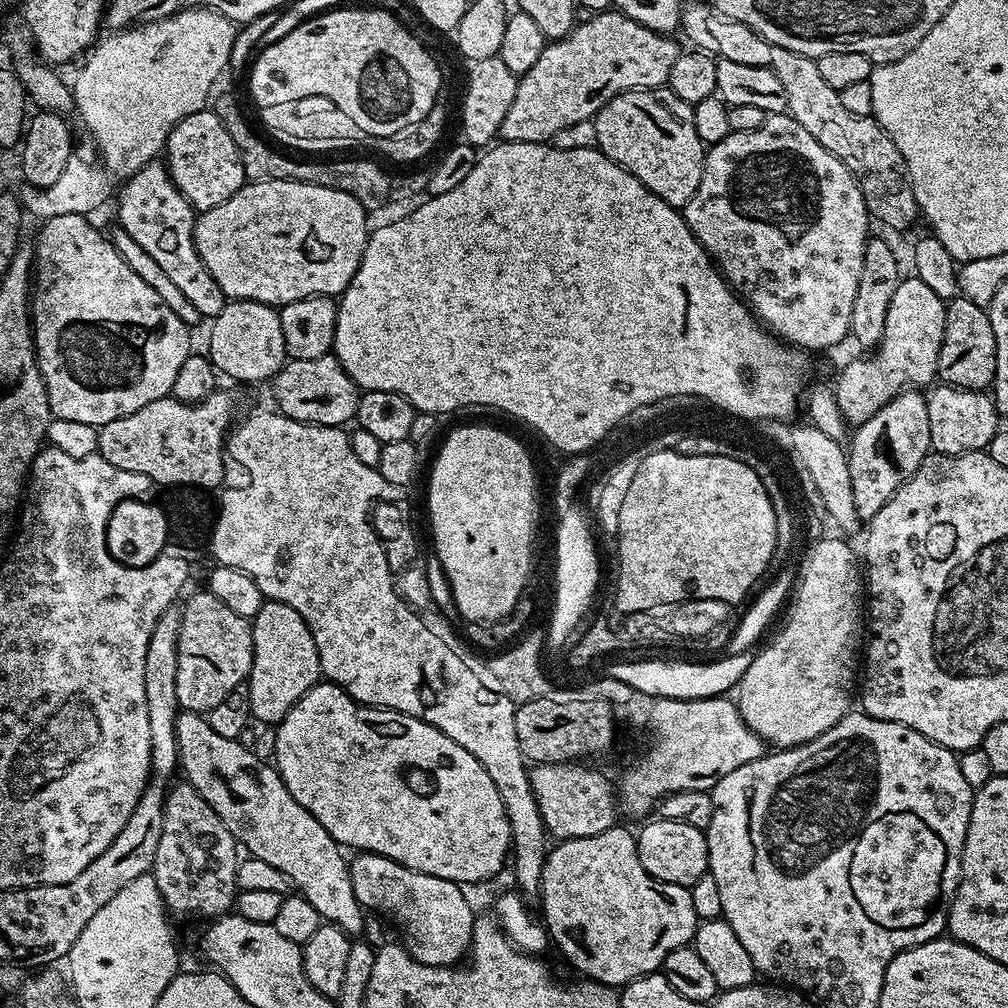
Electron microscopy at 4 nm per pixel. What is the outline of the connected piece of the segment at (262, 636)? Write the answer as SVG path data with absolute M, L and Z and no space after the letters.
M268 600L258 610L258 614L251 617L252 625L252 675L246 683L250 694L250 706L253 717L264 724L275 726L286 718L288 711L299 702L313 686L321 683L322 673L318 646L314 646L314 638L298 610L286 606L277 600Z

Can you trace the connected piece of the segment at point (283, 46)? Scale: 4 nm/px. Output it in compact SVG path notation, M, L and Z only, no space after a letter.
M339 6L331 11L324 11L312 19L308 19L304 24L292 32L284 32L279 38L273 39L268 48L259 49L256 61L252 64L252 73L248 76L248 92L252 95L253 105L257 109L264 104L276 104L276 100L283 100L288 96L288 88L298 88L298 96L308 96L308 92L328 92L328 96L336 100L336 104L340 104L340 108L344 108L344 112L348 112L349 116L353 116L356 124L364 124L364 128L368 128L368 132L392 132L398 134L398 130L406 130L406 126L414 126L414 122L418 122L422 118L426 118L433 106L438 103L436 96L440 92L440 68L436 65L436 60L420 45L420 40L416 36L411 36L394 17L388 12L383 12L380 8L346 8Z

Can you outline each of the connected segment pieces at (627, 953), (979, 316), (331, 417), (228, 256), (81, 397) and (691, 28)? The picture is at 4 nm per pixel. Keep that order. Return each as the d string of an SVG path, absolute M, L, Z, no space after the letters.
M617 826L610 830L602 830L602 834L590 834L590 838L574 838L573 840L561 840L549 851L547 858L544 859L544 869L542 870L542 886L538 903L544 907L542 923L548 929L551 943L560 947L560 952L581 972L581 977L597 984L609 986L623 986L632 980L637 980L640 976L649 976L650 973L663 969L666 954L672 950L678 950L691 945L692 937L696 935L697 918L694 914L694 902L692 893L689 889L682 886L674 886L670 882L655 880L650 874L646 874L646 866L638 858L638 846L636 836L628 833L623 826Z
M957 294L953 300L947 301L944 313L946 326L942 334L942 350L938 354L938 376L941 381L955 388L965 388L975 392L991 389L996 365L996 347L994 346L994 329L990 326L990 318L982 306L974 306L964 296Z
M335 354L322 358L302 358L301 360L289 359L280 368L280 372L270 381L272 396L276 399L275 407L280 415L288 416L303 424L317 424L339 428L355 421L358 402L362 395L361 389L350 378L338 362Z
M297 180L245 183L234 195L196 217L196 249L225 297L283 306L311 296L339 297L354 278L370 235L369 213L350 194Z
M61 214L59 218L50 218L39 225L40 237L34 243L34 275L30 280L30 323L32 326L32 342L36 346L36 361L44 376L44 385L48 395L48 410L55 419L66 418L69 422L86 422L86 426L100 429L106 422L114 422L118 418L126 418L126 414L134 414L134 410L142 410L142 406L150 406L150 402L158 402L164 396L172 396L174 378L178 378L178 370L182 362L193 351L190 326L170 310L158 298L158 294L130 266L126 266L126 258L114 250L111 239L104 236L91 224L88 216L78 214Z
M700 2L700 4L685 3L680 13L680 28L688 35L688 40L692 43L689 45L695 46L699 51L706 52L708 55L721 60L742 62L742 66L762 66L776 75L778 82L782 82L782 90L786 90L787 115L793 116L798 122L798 126L805 128L822 147L830 150L830 154L834 154L844 163L846 170L850 170L850 174L862 190L869 217L873 221L881 220L888 228L908 228L915 220L918 220L920 207L914 198L912 184L908 181L908 167L898 150L898 146L894 146L890 134L886 134L882 130L882 126L875 118L849 114L842 107L840 93L834 90L834 86L830 86L824 81L813 57L803 56L794 50L786 50L782 46L762 38L756 32L752 32L750 26L721 16L706 2Z

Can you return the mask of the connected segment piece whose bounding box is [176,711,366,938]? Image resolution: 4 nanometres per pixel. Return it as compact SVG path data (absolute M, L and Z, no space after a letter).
M181 711L176 717L176 737L178 738L178 750L180 751L180 768L182 769L183 779L194 786L194 790L198 790L198 794L202 794L202 798L206 798L206 802L210 802L210 806L214 810L214 814L218 814L218 818L222 818L222 822L226 822L226 830L230 830L230 834L234 834L237 845L248 856L254 858L262 858L262 862L268 863L269 866L282 870L282 874L286 874L292 879L292 887L299 895L306 898L306 902L310 902L310 906L314 906L314 910L318 910L321 921L338 926L342 931L347 932L349 937L356 938L361 935L360 932L364 928L365 909L360 907L358 898L354 898L354 886L350 882L350 870L348 869L349 861L344 860L345 853L342 851L341 845L337 844L336 839L332 837L326 830L326 826L322 826L322 822L318 822L318 818L314 818L314 814L310 814L302 806L298 806L298 802L294 802L294 798L290 794L290 790L286 790L286 786L282 782L280 773L276 771L271 763L268 764L264 760L259 760L252 753L253 749L247 744L241 744L239 740L231 740L230 738L221 738L219 734L214 734L214 730L210 730L207 719L199 712Z

